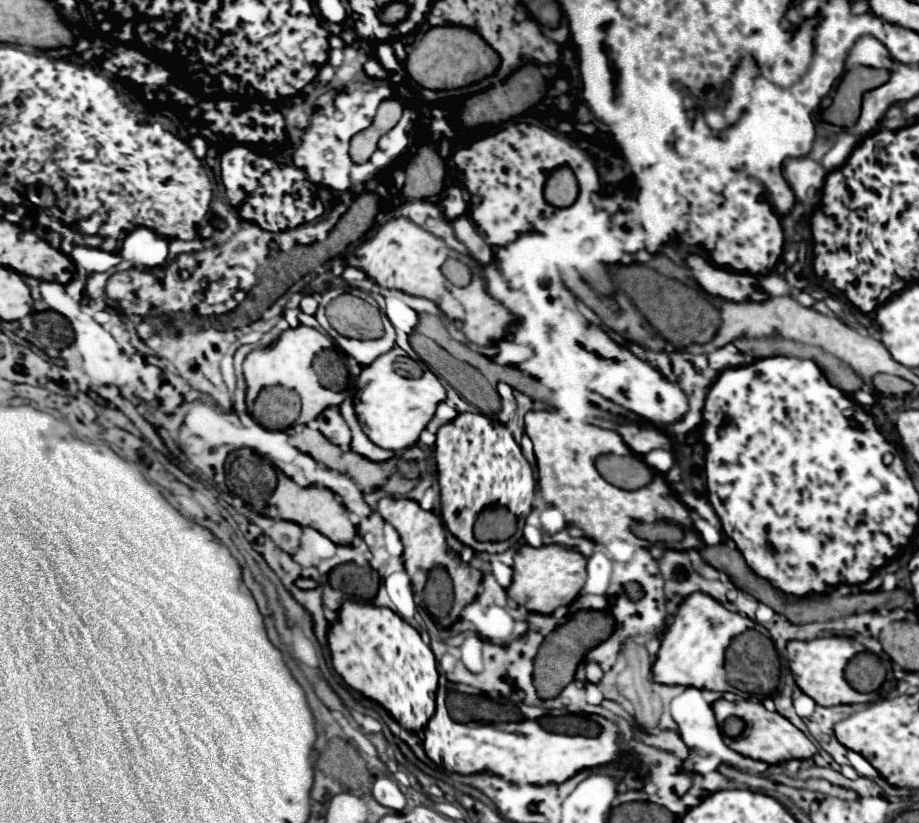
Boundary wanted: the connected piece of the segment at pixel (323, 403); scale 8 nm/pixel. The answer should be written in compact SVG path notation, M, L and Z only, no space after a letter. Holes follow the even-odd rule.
M299 325L295 329L285 329L275 343L271 343L269 347L265 349L255 349L251 351L245 361L243 361L243 371L245 371L245 381L247 381L247 405L251 407L255 397L259 395L259 391L263 387L271 387L271 385L283 385L287 389L295 389L301 397L301 423L309 423L313 421L315 417L319 417L319 413L331 405L339 405L345 395L343 393L335 393L335 391L343 391L349 383L349 375L347 371L343 369L329 369L329 367L323 367L319 373L319 379L321 383L327 387L323 387L311 367L311 361L315 357L317 351L321 349L327 349L327 347L333 347L333 341L331 337L311 329L311 327L305 327L305 325ZM333 389L333 391L329 391Z

